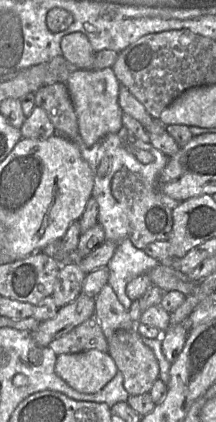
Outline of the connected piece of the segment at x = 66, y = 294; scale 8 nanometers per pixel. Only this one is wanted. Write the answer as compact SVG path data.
M78 263L61 264L51 294L56 306L61 308L74 301L81 293L86 274Z

